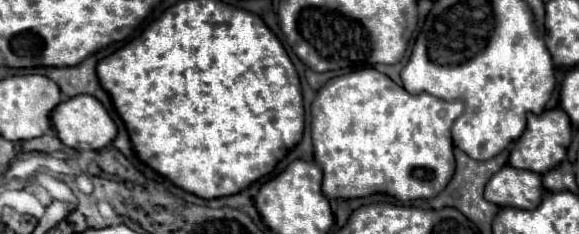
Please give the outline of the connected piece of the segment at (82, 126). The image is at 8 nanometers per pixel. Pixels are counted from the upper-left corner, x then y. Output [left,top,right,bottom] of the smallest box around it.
[52,97,118,151]

